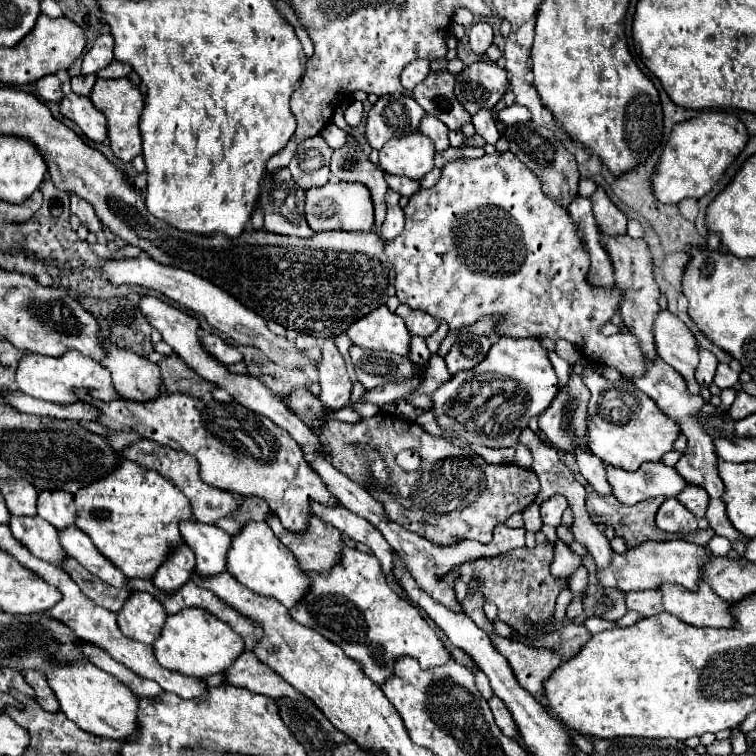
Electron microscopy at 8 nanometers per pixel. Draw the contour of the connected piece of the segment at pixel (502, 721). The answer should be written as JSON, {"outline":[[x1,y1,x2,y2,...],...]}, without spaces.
{"outline":[[492,695,492,697,488,699,488,705,490,705,490,709,492,709,492,713,494,713,494,719,496,719,496,725,502,729,502,733,504,733,506,737,514,737,514,733,516,733,516,723,514,723,514,719,512,719,508,707,504,705,504,701,502,701,500,697]]}

